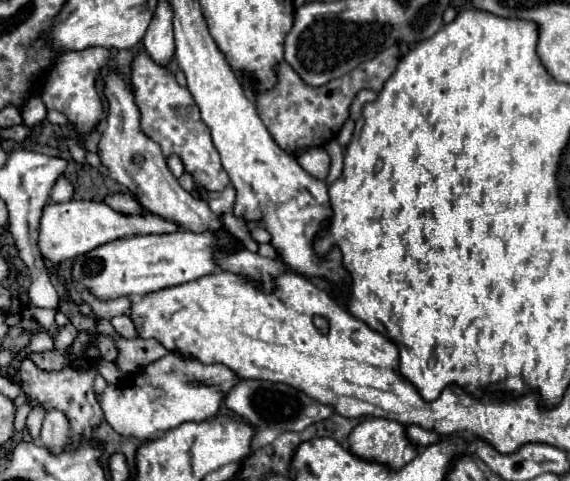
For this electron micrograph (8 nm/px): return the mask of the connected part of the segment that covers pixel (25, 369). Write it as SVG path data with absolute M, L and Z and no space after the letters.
M23 360L17 374L19 374L21 386L23 386L31 406L41 404L41 406L45 406L45 410L63 408L63 412L67 412L67 418L71 420L71 442L73 444L79 442L85 428L95 428L97 424L101 424L103 412L93 394L93 380L97 374L95 368L91 368L89 372L75 372L71 366L67 366L67 368L63 368L63 372L39 372L39 368L35 368L35 364L31 364L31 360Z

